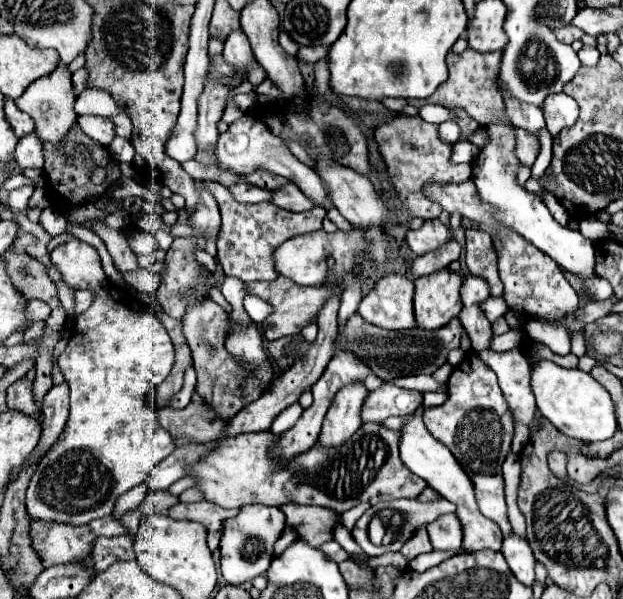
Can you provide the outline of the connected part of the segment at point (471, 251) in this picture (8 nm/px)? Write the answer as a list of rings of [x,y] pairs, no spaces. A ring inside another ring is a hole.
[[[474,228],[466,230],[466,264],[472,274],[488,282],[490,296],[504,296],[496,268],[496,250],[490,242],[490,234]]]

